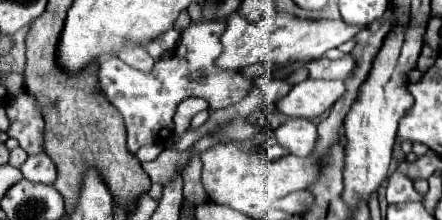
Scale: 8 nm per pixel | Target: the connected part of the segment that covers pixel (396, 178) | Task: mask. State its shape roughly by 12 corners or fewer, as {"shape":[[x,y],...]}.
{"shape":[[400,172],[390,174],[388,204],[424,202],[412,180]]}

